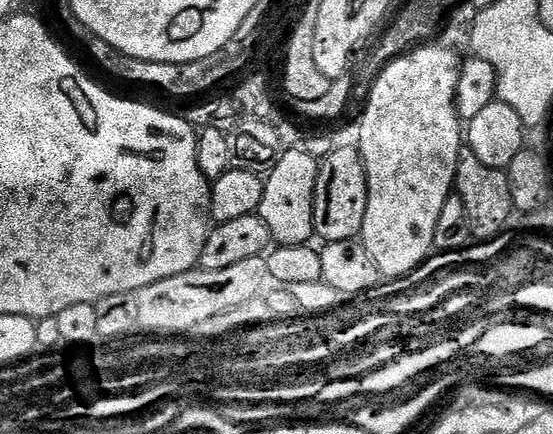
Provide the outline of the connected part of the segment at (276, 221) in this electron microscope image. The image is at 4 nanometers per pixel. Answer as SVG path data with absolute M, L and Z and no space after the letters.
M285 148L280 154L278 163L264 177L258 216L270 229L270 235L277 246L306 245L313 240L314 191L319 170L317 158L305 153L303 148Z

